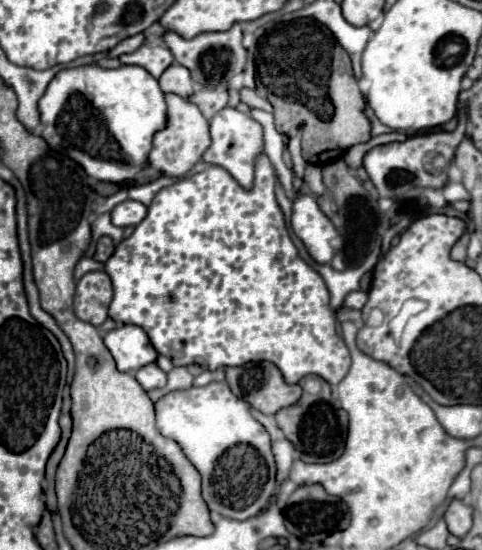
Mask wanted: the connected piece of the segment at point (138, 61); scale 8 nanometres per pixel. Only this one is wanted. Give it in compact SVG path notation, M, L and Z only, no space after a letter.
M143 43L137 51L133 51L129 55L121 55L119 59L125 65L139 65L139 67L147 69L155 79L159 79L163 75L163 71L175 61L169 47L165 47L165 45L163 47L161 45L151 47L147 43Z

